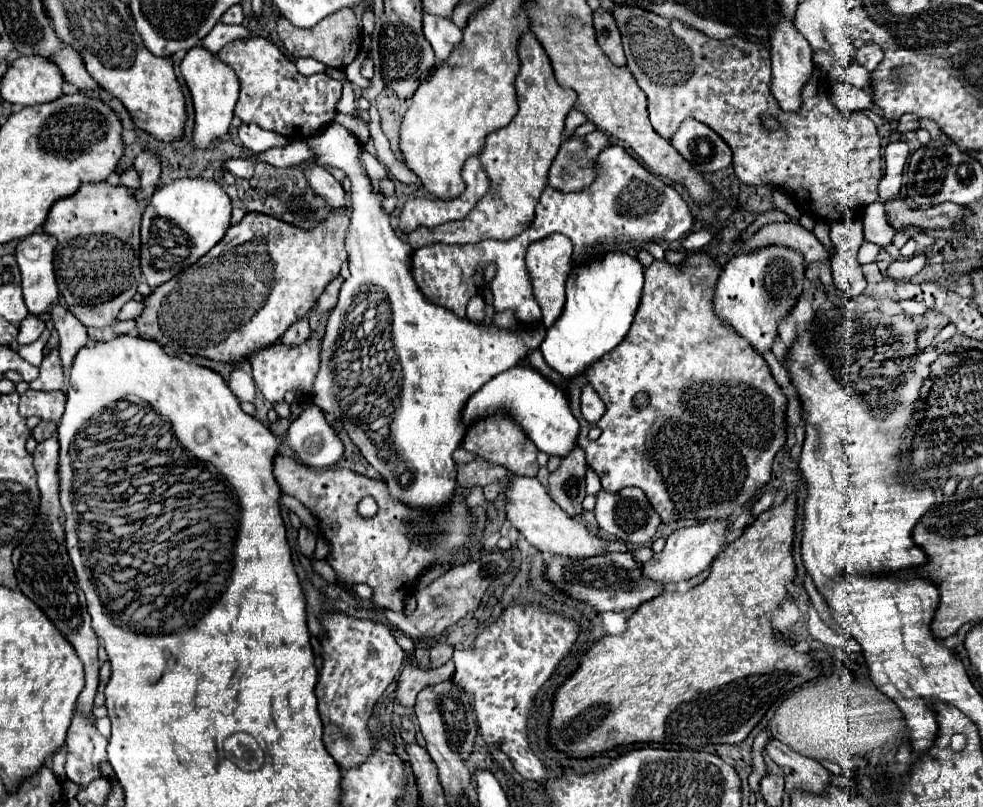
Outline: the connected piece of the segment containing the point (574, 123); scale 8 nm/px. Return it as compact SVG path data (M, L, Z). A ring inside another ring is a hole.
M570 110L568 118L566 118L566 130L568 130L566 134L568 134L568 136L572 136L572 132L574 132L578 126L582 126L584 122L586 122L586 118L582 118L578 110Z

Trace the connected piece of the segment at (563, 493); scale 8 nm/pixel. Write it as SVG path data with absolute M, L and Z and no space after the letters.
M576 446L566 458L562 458L558 470L550 474L548 494L568 516L582 514L582 500L586 496L586 468L586 454Z

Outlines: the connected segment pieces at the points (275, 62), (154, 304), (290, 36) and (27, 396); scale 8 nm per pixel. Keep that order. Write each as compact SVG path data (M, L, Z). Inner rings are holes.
M260 36L232 40L218 52L218 58L228 64L240 80L236 116L242 122L254 122L260 128L278 132L290 140L302 140L334 120L342 84L326 74L302 76L294 62L290 62L270 40Z
M248 212L242 222L230 226L224 240L220 240L196 264L182 270L166 284L154 288L154 292L144 298L144 312L136 318L140 336L146 334L162 346L172 340L182 346L182 352L188 350L192 356L204 356L230 364L240 362L246 354L250 354L250 350L260 350L280 340L290 322L294 322L294 318L302 318L302 314L316 304L326 284L338 276L340 266L346 262L346 228L348 216L340 212L330 212L326 220L318 222L310 230L286 224L268 214Z
M350 8L338 10L336 14L322 18L314 28L296 28L284 16L278 16L276 18L276 30L278 30L278 36L284 44L284 48L288 50L288 54L292 54L294 58L312 56L314 60L318 60L318 62L322 62L324 66L330 66L330 68L344 70L356 58L356 54L360 52L360 42L362 42L360 36L362 34L360 34L358 18L356 18L354 10L350 10Z
M28 390L20 396L20 414L26 416L38 416L42 420L54 420L62 416L64 406L64 394L62 392L34 392Z

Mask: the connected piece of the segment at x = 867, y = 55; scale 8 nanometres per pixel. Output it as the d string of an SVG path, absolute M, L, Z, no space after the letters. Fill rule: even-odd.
M868 44L868 46L862 46L856 50L854 54L854 60L860 62L862 66L866 66L870 72L874 70L874 66L878 66L878 62L884 58L884 52L880 46L876 44Z

